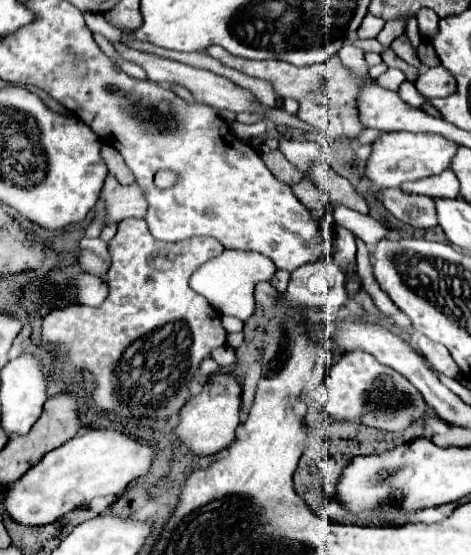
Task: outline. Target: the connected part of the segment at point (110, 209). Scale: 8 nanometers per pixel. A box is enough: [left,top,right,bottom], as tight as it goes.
[99,174,145,226]

